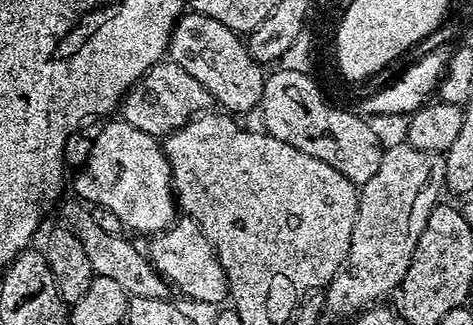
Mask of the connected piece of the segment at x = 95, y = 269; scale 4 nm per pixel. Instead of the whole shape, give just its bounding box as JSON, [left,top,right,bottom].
[70,208,170,299]

